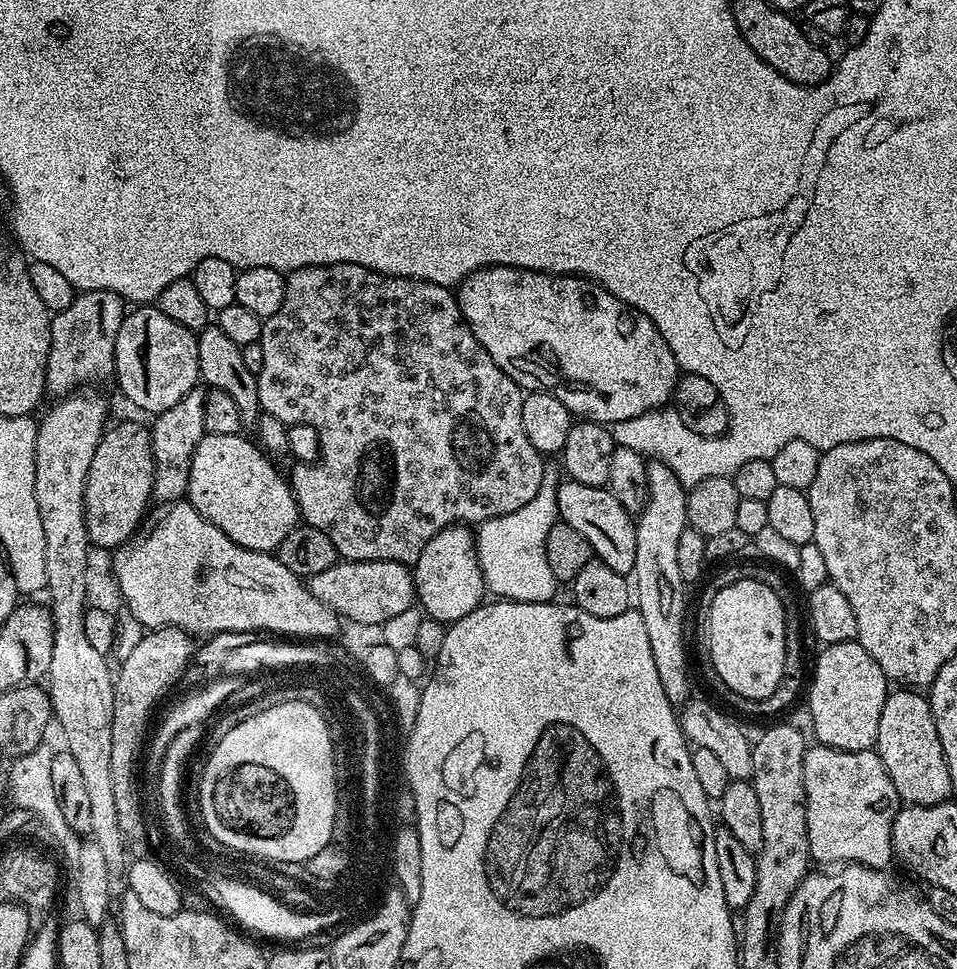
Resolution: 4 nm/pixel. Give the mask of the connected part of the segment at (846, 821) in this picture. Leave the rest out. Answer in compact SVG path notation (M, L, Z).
M819 742L813 743L804 753L802 762L802 782L806 794L806 834L808 835L808 855L820 866L861 864L867 868L881 870L893 863L892 823L901 799L882 766L882 758L874 750L847 752L831 748Z

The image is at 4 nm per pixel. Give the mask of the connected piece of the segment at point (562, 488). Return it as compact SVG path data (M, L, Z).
M565 479L555 485L560 520L574 526L586 542L590 542L595 559L606 562L610 570L631 573L636 553L636 526L633 513L622 510L618 498L607 487L582 486L582 482Z

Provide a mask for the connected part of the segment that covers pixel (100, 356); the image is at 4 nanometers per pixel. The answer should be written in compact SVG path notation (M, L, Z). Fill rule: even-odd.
M80 292L68 308L52 316L46 388L53 397L73 395L79 384L113 379L116 371L116 339L126 315L125 301L112 292Z

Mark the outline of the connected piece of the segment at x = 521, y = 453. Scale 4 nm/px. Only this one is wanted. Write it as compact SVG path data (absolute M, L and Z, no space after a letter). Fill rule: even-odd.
M323 264L322 266L300 267L296 271L287 273L286 293L282 300L282 306L278 308L277 313L262 322L262 332L258 343L262 346L262 373L259 376L250 374L250 370L246 370L246 366L242 363L242 347L236 345L223 333L217 326L209 326L203 332L197 335L198 342L198 366L200 367L200 380L203 381L208 388L217 388L223 390L229 398L233 399L238 405L240 411L240 419L245 425L250 426L257 423L257 417L261 412L268 413L285 425L308 425L315 428L316 437L319 439L320 458L314 464L298 464L293 463L292 476L290 475L290 483L292 485L292 495L296 497L296 506L299 515L302 517L303 523L314 530L320 530L326 534L327 538L333 542L336 547L337 554L345 560L393 560L399 564L415 565L418 554L422 554L422 550L426 546L426 542L430 542L430 538L434 538L436 532L440 532L449 526L478 526L484 520L490 518L498 518L502 514L514 514L514 510L522 510L522 506L526 506L526 502L530 502L530 498L534 498L534 494L538 494L538 490L542 486L542 482L546 478L544 472L545 457L538 450L534 450L534 446L530 446L530 438L526 438L526 430L522 430L522 402L526 395L525 389L510 379L509 376L496 363L494 358L490 358L490 354L486 354L486 350L478 342L478 338L474 338L474 334L470 330L468 321L464 319L462 310L458 306L452 288L443 288L440 284L434 282L426 282L425 280L407 280L401 276L383 276L374 270L370 270L366 266L358 266L357 264Z

